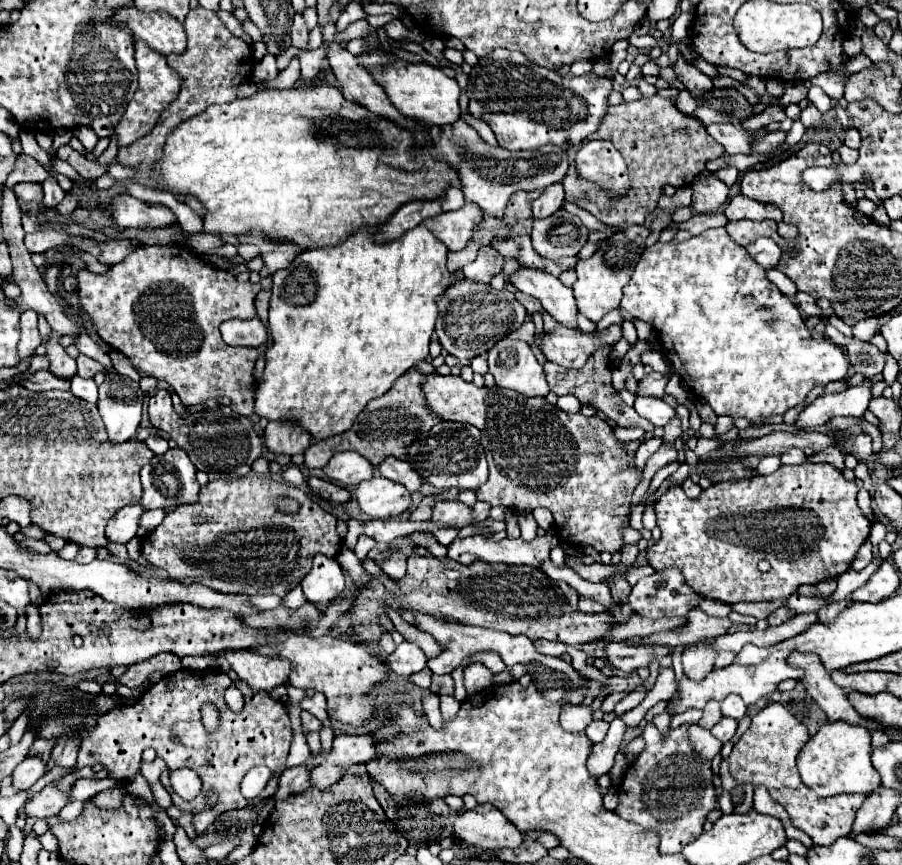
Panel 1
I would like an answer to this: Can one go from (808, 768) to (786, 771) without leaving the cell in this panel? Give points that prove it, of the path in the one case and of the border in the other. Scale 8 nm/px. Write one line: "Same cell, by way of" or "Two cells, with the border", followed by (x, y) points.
Two cells, with the border (810, 736), (810, 739), (801, 749), (796, 760), (796, 766), (803, 783), (819, 797), (824, 798), (840, 794), (868, 794)

